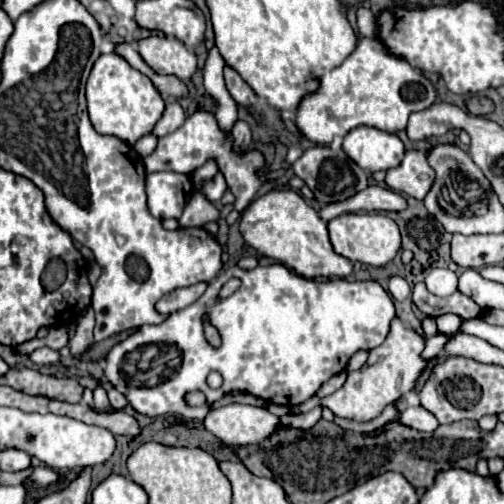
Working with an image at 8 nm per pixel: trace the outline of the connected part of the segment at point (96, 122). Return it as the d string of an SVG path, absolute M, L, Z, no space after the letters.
M102 54L96 60L86 82L86 100L94 130L98 134L116 136L130 146L134 146L142 136L150 134L164 112L164 100L154 88L152 80L132 68L118 54Z

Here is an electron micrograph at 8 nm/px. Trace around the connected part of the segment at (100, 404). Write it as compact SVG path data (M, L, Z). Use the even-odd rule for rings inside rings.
M98 384L94 388L94 408L96 410L108 410L110 404L108 404L108 394L106 394L106 388L102 384Z

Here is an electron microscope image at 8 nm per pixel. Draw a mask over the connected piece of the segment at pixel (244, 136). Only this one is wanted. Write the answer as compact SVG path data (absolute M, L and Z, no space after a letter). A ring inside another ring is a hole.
M244 120L234 122L232 136L234 136L234 150L244 150L252 144L252 130Z

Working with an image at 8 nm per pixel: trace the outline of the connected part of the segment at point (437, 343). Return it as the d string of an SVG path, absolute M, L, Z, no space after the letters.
M440 332L438 336L430 336L430 338L426 340L426 348L424 348L422 356L424 356L424 358L432 358L432 356L440 354L442 348L446 346L446 340L450 340L450 336L454 336L454 334L442 334L442 332Z

